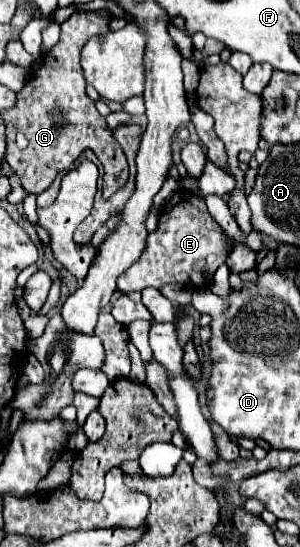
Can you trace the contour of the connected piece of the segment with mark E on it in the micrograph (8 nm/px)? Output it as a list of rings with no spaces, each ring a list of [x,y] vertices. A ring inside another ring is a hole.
[[[172,197],[168,211],[158,217],[158,227],[146,239],[142,255],[118,277],[118,289],[122,293],[142,291],[144,287],[162,289],[166,283],[188,285],[188,289],[206,287],[216,269],[226,261],[226,239],[222,227],[206,211],[206,205],[198,197]]]

